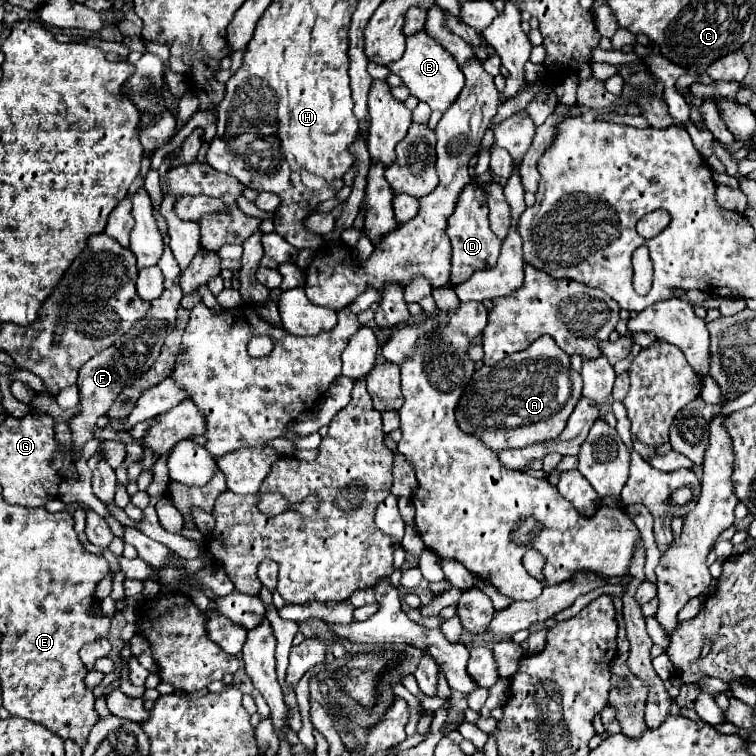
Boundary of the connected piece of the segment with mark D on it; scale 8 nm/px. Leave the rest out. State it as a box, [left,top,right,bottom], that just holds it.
[446,181,502,285]

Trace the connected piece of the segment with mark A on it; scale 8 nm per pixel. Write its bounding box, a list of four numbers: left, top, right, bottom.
[456,335,582,451]

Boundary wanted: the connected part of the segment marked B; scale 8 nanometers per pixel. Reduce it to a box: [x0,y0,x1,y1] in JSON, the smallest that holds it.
[386,29,464,111]

